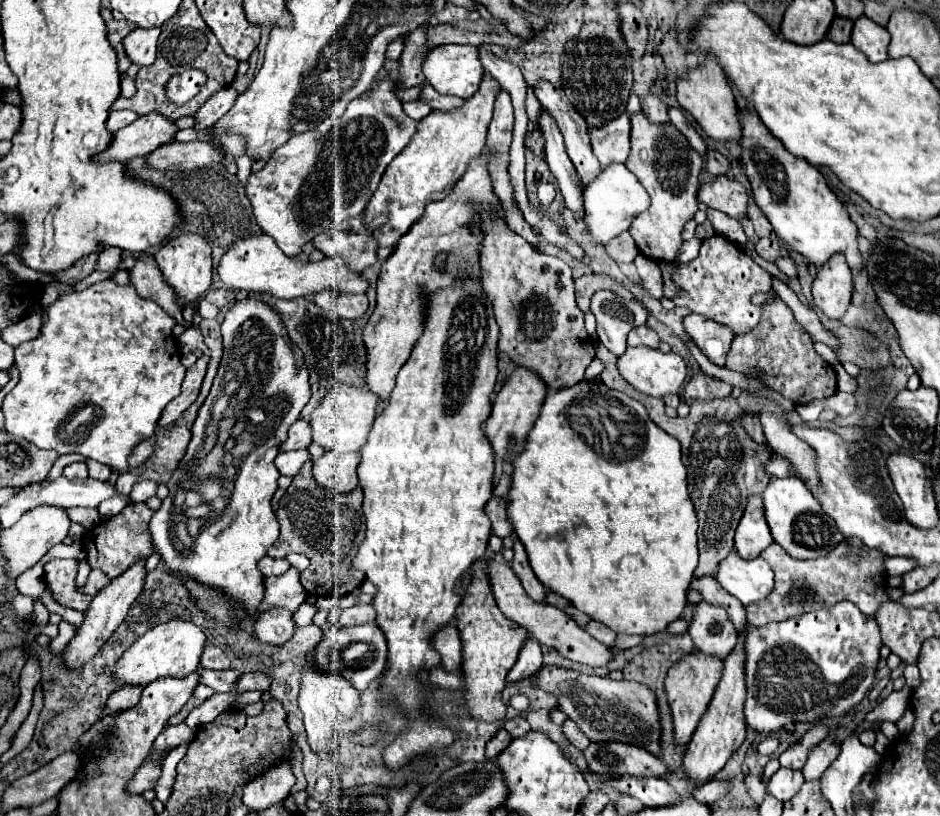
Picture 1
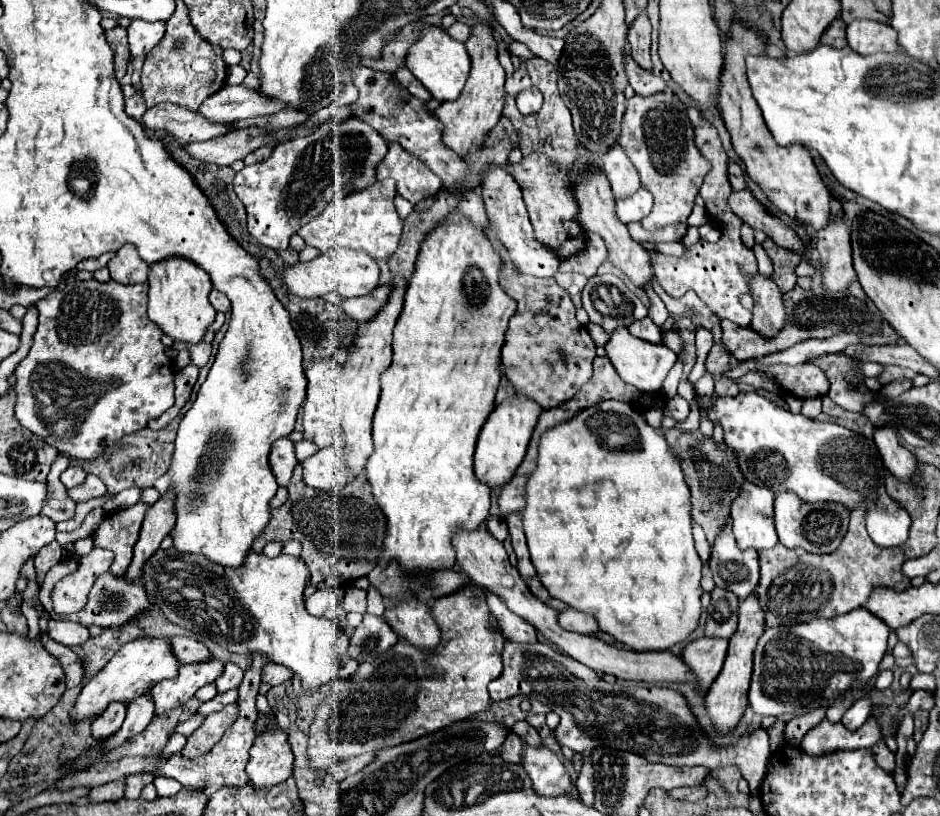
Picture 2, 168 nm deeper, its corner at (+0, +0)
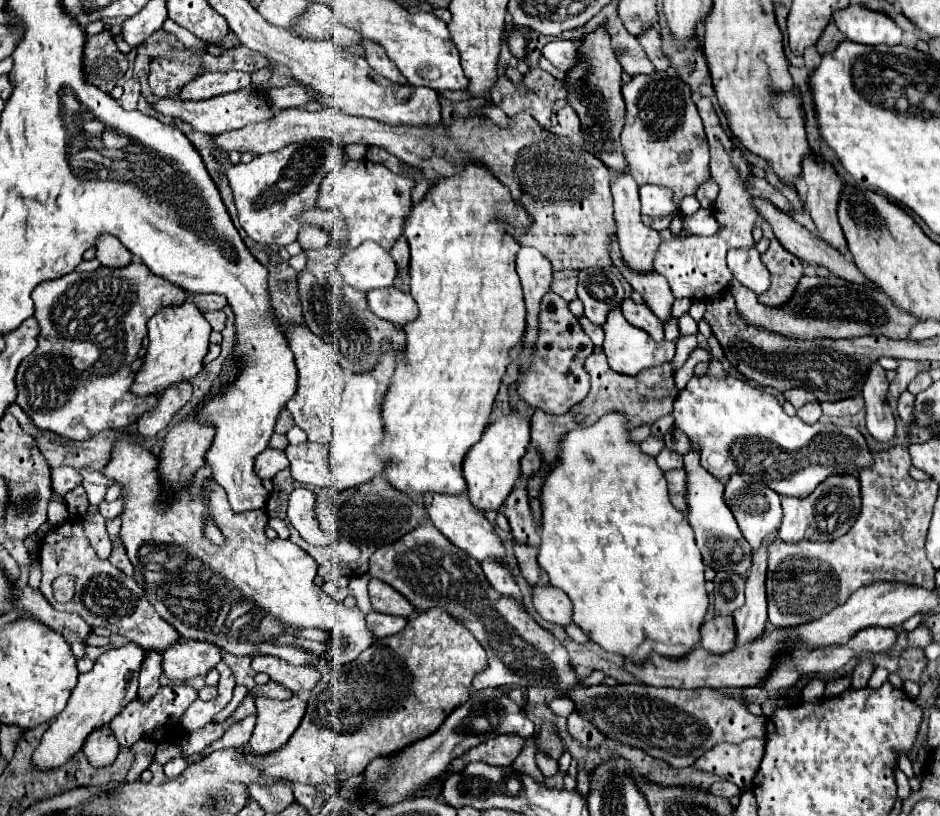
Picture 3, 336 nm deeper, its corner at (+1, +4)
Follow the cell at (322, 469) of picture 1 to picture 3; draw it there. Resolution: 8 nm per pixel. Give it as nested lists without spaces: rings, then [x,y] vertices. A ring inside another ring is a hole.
[[[300,444],[288,446],[286,456],[290,460],[292,478],[306,486],[330,486],[330,470],[328,470],[328,444]]]

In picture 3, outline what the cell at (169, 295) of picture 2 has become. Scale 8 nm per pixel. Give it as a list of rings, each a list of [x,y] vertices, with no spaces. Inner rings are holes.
[[[190,300],[182,304],[164,306],[148,320],[148,354],[144,360],[144,366],[140,368],[136,382],[132,386],[132,392],[136,394],[152,394],[152,392],[164,392],[172,382],[180,380],[192,380],[202,370],[202,358],[208,352],[210,346],[210,324],[204,318],[204,312],[196,310],[198,306]]]

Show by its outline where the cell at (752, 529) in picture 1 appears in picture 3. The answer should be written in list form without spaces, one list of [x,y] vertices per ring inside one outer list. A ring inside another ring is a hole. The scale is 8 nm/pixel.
[[[732,474],[730,480],[726,482],[726,492],[724,492],[724,500],[726,500],[726,506],[732,510],[746,542],[752,546],[752,548],[760,548],[764,538],[770,534],[770,532],[776,532],[780,530],[780,524],[782,524],[782,506],[780,506],[780,496],[770,490],[768,486],[758,486],[758,484],[750,484],[750,482],[744,482],[740,474]]]

